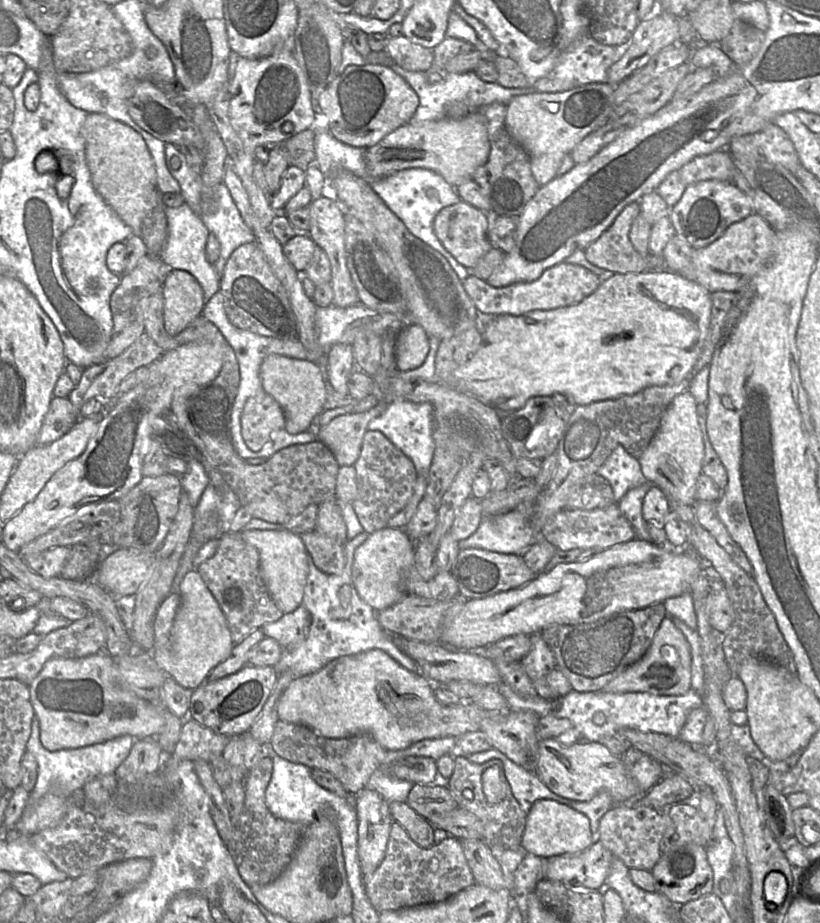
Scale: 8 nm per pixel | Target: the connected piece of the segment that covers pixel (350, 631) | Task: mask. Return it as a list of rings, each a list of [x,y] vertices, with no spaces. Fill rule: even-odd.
[[[337,501],[346,524],[346,562],[340,574],[326,574],[308,557],[308,575],[301,604],[292,612],[284,614],[277,621],[261,627],[265,637],[275,639],[281,648],[279,661],[274,665],[277,674],[290,672],[296,676],[306,676],[317,672],[329,662],[346,655],[357,654],[371,649],[387,653],[409,671],[421,673],[419,664],[394,643],[391,634],[386,632],[377,620],[377,612],[359,596],[352,581],[354,553],[369,536],[349,502]],[[349,586],[351,598],[343,603],[339,596],[340,588]]]

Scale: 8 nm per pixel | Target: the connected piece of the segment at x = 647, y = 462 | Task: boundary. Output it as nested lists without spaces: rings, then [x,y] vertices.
[[[687,389],[676,395],[665,410],[659,429],[638,458],[641,471],[651,484],[660,487],[671,498],[693,506],[696,482],[702,470],[704,443],[697,419],[697,404]]]

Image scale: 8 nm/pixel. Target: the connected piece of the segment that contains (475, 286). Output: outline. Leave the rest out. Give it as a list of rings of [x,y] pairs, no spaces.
[[[564,261],[545,270],[535,281],[514,283],[501,288],[493,287],[471,273],[462,280],[465,291],[479,313],[514,316],[534,310],[552,310],[577,304],[595,292],[601,282],[599,276],[588,269]]]

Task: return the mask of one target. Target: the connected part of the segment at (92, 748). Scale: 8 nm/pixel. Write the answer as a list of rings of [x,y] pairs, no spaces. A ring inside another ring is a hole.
[[[34,715],[31,735],[26,745],[26,750],[35,757],[38,765],[37,781],[31,793],[31,799],[33,801],[38,800],[51,788],[56,788],[64,796],[68,796],[74,791],[82,789],[86,782],[96,777],[113,774],[129,756],[134,741],[132,736],[123,735],[99,744],[51,752],[40,742],[39,721]]]

